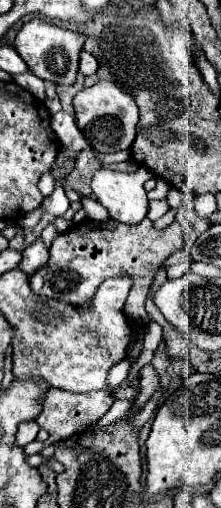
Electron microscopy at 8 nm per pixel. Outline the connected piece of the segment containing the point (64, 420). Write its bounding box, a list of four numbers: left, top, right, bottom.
[25,389,113,455]

